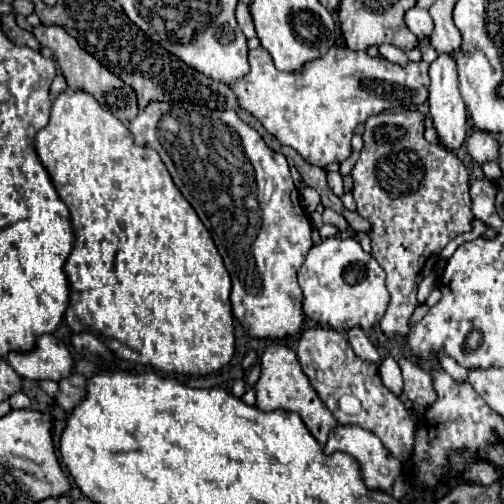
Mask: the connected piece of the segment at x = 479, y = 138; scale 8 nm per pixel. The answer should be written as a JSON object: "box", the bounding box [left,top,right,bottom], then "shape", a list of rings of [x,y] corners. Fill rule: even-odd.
{"box":[467,130,499,164],"shape":[[[475,130],[469,138],[467,138],[467,152],[473,156],[473,160],[477,160],[479,164],[483,162],[491,162],[491,160],[499,160],[499,142],[483,130]]]}

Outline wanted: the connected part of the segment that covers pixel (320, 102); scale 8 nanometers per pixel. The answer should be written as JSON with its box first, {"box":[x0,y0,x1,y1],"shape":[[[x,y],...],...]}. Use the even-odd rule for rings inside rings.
{"box":[231,46,429,168],"shape":[[[259,46],[257,50],[249,52],[249,64],[251,64],[251,72],[241,80],[237,80],[235,84],[231,84],[231,90],[239,98],[241,108],[247,110],[251,116],[255,116],[265,126],[265,130],[273,134],[281,144],[291,146],[309,164],[321,168],[325,168],[331,162],[343,162],[351,154],[353,130],[357,124],[365,122],[367,116],[379,114],[383,110],[421,106],[427,100],[429,64],[423,60],[407,62],[407,66],[399,66],[383,56],[371,58],[365,52],[353,52],[349,48],[333,46],[323,58],[307,62],[301,72],[285,74],[275,68],[271,54]]]}

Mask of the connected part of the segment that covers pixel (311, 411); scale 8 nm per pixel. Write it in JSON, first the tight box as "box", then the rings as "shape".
{"box":[253,344,337,446],"shape":[[[275,344],[269,346],[263,356],[261,356],[261,376],[257,380],[257,384],[253,386],[257,392],[257,408],[259,410],[289,410],[289,412],[297,412],[303,420],[303,424],[309,428],[309,432],[315,436],[315,440],[319,440],[319,444],[323,446],[327,442],[329,432],[337,426],[337,420],[333,418],[333,414],[327,410],[327,406],[323,404],[323,400],[317,396],[317,392],[311,388],[307,376],[303,374],[299,360],[297,360],[297,352],[291,350],[289,346],[283,344]]]}

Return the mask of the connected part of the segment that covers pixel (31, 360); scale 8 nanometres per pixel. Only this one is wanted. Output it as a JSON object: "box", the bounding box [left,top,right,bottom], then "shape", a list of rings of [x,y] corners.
{"box":[7,334,75,380],"shape":[[[51,334],[37,340],[31,352],[11,352],[7,362],[19,372],[19,376],[29,380],[63,380],[73,374],[75,360],[71,350]]]}

